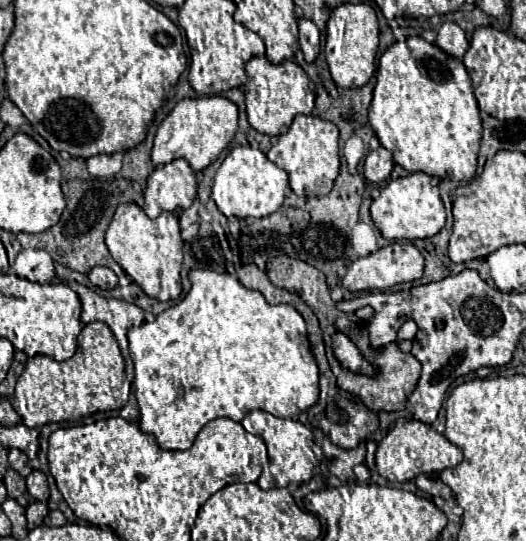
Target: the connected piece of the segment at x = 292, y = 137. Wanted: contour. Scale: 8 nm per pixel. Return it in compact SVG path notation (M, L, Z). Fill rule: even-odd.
M297 115L285 135L277 139L267 157L287 171L289 185L299 197L319 197L327 195L339 175L341 159L339 159L339 129L335 123L313 117L313 115Z

